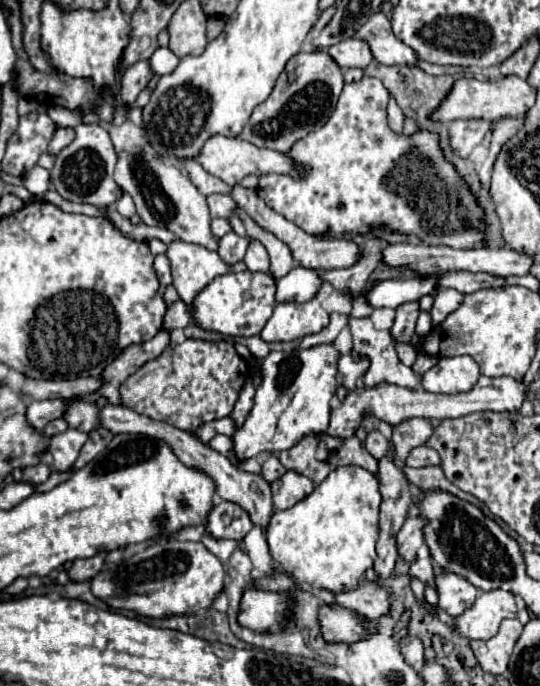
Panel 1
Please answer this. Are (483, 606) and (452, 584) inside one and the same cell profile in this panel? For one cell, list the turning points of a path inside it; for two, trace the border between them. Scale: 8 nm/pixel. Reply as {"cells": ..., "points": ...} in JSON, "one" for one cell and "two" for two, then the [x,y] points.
{"cells":"two","points":[[454,618],[461,616],[467,608],[470,608],[470,605],[473,605],[480,591]]}

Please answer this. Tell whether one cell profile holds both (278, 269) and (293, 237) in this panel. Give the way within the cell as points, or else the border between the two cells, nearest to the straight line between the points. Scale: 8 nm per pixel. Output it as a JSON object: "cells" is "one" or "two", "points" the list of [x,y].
{"cells":"two","points":[[237,208],[245,209],[246,213],[262,229],[273,233],[280,241],[286,243],[290,248],[296,265]]}

